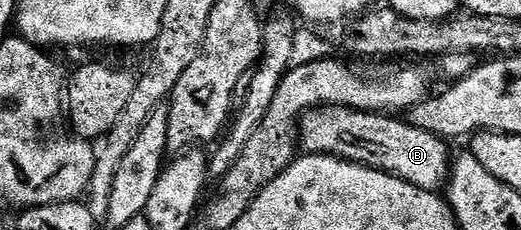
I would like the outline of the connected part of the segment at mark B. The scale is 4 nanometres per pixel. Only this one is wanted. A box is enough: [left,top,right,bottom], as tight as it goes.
[298,107,453,192]

